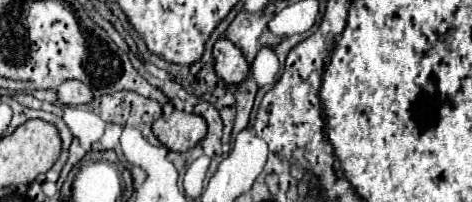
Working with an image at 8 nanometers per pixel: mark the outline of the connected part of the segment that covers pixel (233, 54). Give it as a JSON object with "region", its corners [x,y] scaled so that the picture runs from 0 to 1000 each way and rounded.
{"region":[[[464,193],[456,213],[451,312],[456,312],[456,361],[477,411],[506,421],[528,361],[528,312],[519,302],[515,262],[485,193]]]}

